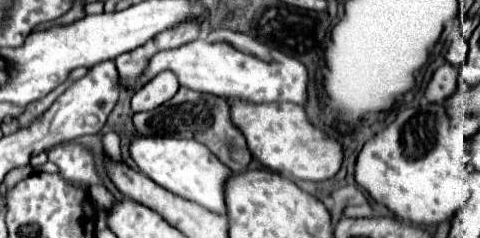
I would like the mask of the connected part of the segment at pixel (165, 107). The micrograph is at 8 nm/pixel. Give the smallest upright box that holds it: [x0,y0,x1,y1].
[133,87,251,173]

